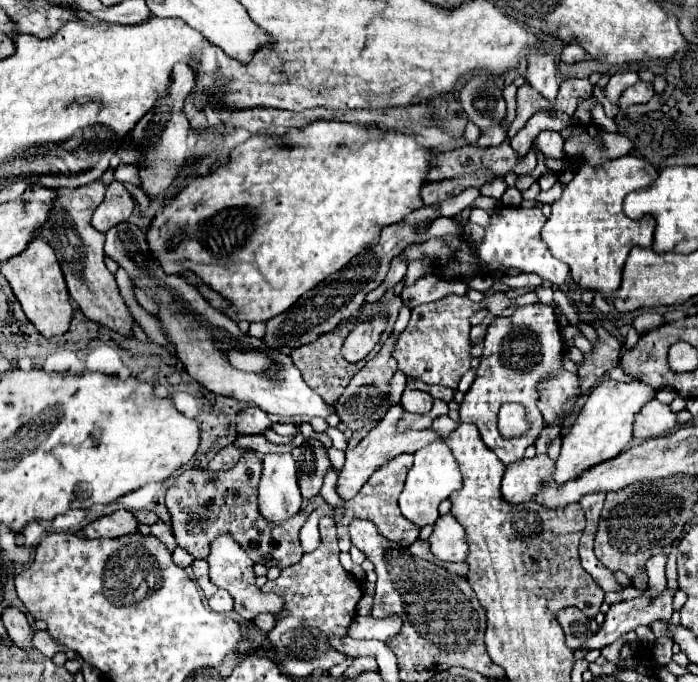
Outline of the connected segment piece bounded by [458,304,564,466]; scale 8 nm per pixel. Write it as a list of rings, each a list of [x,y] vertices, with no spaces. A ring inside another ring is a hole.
[[[528,304],[522,308],[516,308],[512,316],[494,316],[486,338],[484,338],[484,352],[482,360],[476,372],[476,380],[466,392],[462,404],[460,404],[460,420],[462,422],[474,422],[480,430],[480,436],[484,444],[494,450],[494,454],[508,466],[516,460],[524,458],[524,450],[536,442],[540,436],[540,430],[544,428],[542,414],[538,410],[538,384],[548,378],[550,374],[558,374],[564,370],[562,366],[564,346],[562,346],[562,332],[560,324],[556,322],[554,310],[546,304]],[[504,402],[520,402],[526,406],[528,418],[530,418],[530,432],[514,438],[504,440],[498,434],[496,420],[498,410]]]

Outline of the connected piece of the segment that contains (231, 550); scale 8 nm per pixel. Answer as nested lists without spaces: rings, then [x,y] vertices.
[[[232,534],[216,536],[216,540],[210,546],[210,554],[206,560],[210,564],[210,580],[218,588],[224,588],[230,592],[230,596],[234,598],[234,610],[244,620],[252,620],[260,612],[270,612],[270,614],[282,612],[282,598],[278,598],[276,594],[264,594],[264,592],[260,592],[258,586],[254,586],[254,578],[256,578],[254,570],[252,570],[254,564],[248,558],[246,550],[232,538]]]

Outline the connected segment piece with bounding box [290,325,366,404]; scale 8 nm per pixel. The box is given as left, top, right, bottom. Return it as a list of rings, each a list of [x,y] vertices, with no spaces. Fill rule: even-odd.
[[[346,325],[342,330],[336,330],[336,332],[320,336],[316,342],[310,342],[308,346],[298,346],[296,350],[290,350],[290,356],[292,356],[294,364],[296,364],[296,368],[302,372],[304,382],[314,392],[318,392],[328,404],[332,404],[332,402],[338,400],[338,396],[342,394],[342,390],[348,384],[348,380],[366,364],[366,362],[350,363],[342,356],[342,352],[340,352],[342,344],[346,340],[346,332],[350,332],[350,330],[351,326]]]

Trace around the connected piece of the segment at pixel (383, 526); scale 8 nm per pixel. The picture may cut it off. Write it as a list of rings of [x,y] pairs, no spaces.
[[[400,454],[396,458],[390,458],[386,462],[386,466],[380,466],[370,478],[368,482],[362,486],[362,490],[354,496],[351,500],[345,501],[343,504],[343,518],[338,526],[338,536],[340,536],[340,527],[344,528],[344,552],[349,552],[352,543],[350,540],[348,526],[350,522],[356,518],[372,520],[378,528],[378,532],[392,540],[392,542],[400,542],[402,546],[410,546],[412,542],[418,540],[420,536],[420,528],[412,526],[412,522],[408,522],[402,514],[400,508],[396,506],[400,490],[404,488],[404,478],[408,474],[408,470],[412,468],[414,461],[414,454]]]

